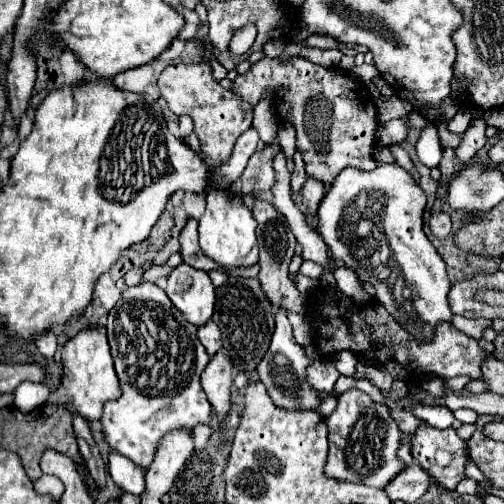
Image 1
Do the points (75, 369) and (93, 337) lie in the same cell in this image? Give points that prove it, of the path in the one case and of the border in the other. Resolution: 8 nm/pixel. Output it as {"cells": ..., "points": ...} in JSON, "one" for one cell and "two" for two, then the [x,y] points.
{"cells":"one","points":[[80,352]]}

